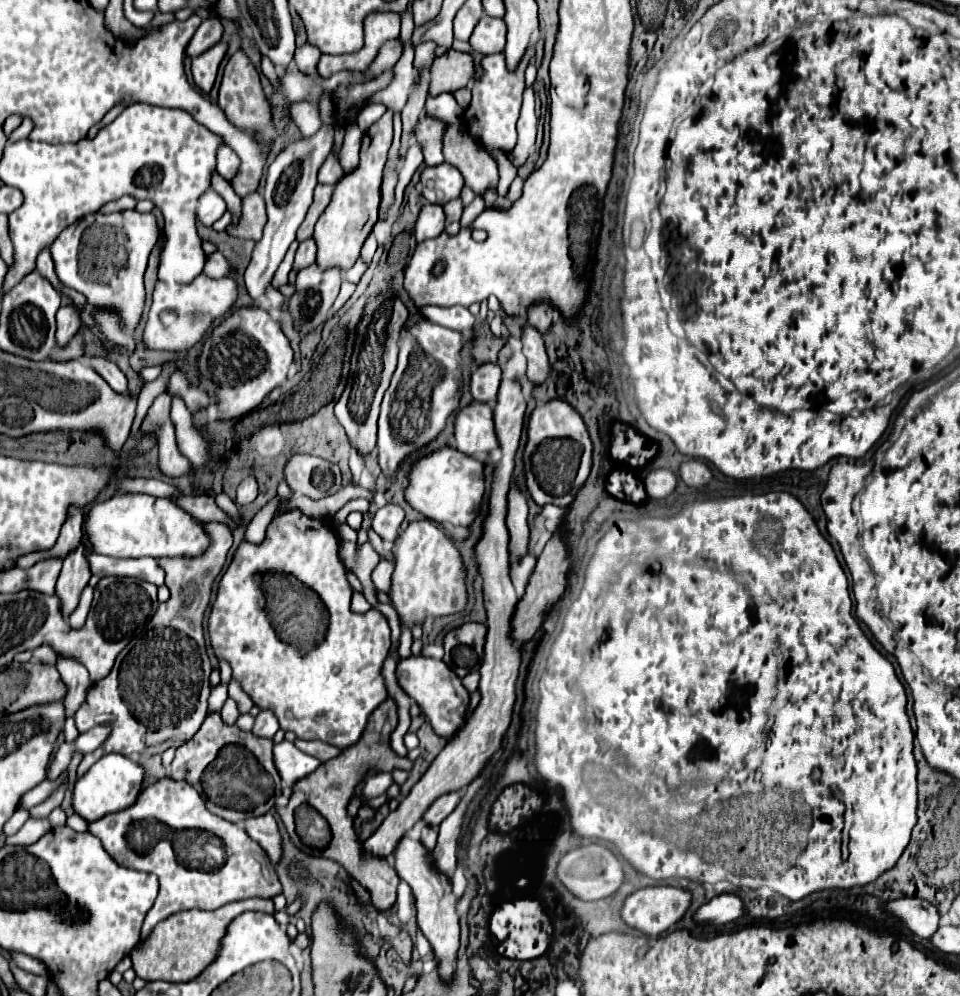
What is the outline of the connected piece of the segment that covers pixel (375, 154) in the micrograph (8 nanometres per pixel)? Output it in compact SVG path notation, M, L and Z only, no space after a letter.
M388 108L384 112L384 116L366 130L366 134L362 138L358 166L352 172L344 174L334 184L332 200L316 222L316 228L314 228L314 242L318 246L316 264L322 270L340 268L342 272L346 272L358 260L360 248L362 248L366 236L372 232L372 226L378 220L382 168L384 168L390 144L392 144L392 110Z

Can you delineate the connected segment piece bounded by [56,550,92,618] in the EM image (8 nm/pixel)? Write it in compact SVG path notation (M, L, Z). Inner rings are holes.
M82 550L70 554L64 560L62 572L56 582L56 596L60 598L60 612L64 618L68 618L76 610L80 602L80 594L84 586L88 584L90 576L92 574L90 574L90 568Z

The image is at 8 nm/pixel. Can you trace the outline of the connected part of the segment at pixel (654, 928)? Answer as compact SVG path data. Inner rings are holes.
M672 886L642 888L624 900L620 916L630 928L648 936L660 936L684 916L690 898L690 892Z

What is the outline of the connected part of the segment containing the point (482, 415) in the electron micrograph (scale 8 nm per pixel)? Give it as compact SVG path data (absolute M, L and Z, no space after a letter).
M470 402L460 408L454 416L454 438L456 448L468 456L476 452L490 452L498 446L498 438L494 434L492 408L484 402Z

